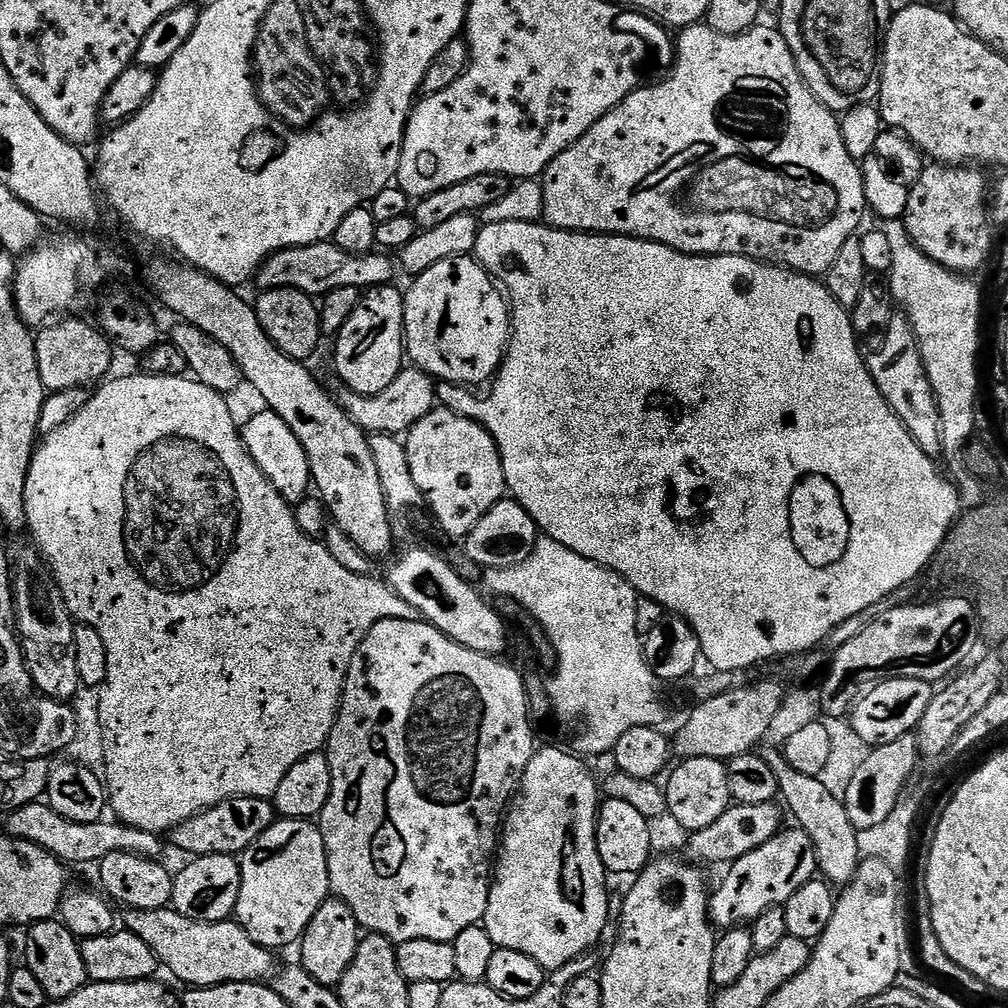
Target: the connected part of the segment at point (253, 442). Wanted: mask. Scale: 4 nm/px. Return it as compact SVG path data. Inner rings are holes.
M271 410L263 411L254 413L245 424L243 421L244 445L250 458L254 458L258 470L266 474L270 486L274 486L274 490L278 490L278 494L282 494L282 498L288 504L299 505L299 500L307 494L308 488L310 492L313 487L312 471L306 458L306 450L302 450L302 442L294 438L294 430L290 430L290 426L286 426L286 422L278 418L278 414L274 414Z

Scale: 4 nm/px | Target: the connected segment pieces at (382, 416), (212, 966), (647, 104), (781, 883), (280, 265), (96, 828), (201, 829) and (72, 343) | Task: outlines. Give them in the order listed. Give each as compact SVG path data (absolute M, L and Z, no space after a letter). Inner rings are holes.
M405 366L400 369L398 378L394 378L394 382L390 382L390 386L382 390L382 394L359 396L356 392L344 390L338 396L338 403L365 433L399 437L409 432L419 420L426 418L426 414L437 407L436 386L437 381L427 372L415 366Z
M169 906L158 910L130 908L123 913L122 924L127 931L138 934L150 950L154 950L157 961L164 964L181 980L192 988L213 988L219 984L237 984L238 982L264 982L273 975L273 953L258 946L246 930L229 918L222 922L198 922L186 918Z
M701 22L689 24L679 36L674 44L676 63L665 79L637 88L621 104L614 106L614 110L598 118L598 122L594 122L594 126L590 126L590 130L582 134L578 142L574 142L574 146L562 150L562 154L550 162L542 177L543 219L551 227L564 232L632 236L635 240L653 240L656 244L665 244L679 252L687 252L689 256L745 256L765 264L791 268L804 276L823 277L830 266L834 266L834 258L838 258L845 242L861 231L860 223L866 217L866 194L860 164L850 158L850 150L846 150L846 142L842 142L837 113L818 102L816 95L806 86L779 27L757 26L731 36L718 34L718 30Z
M799 826L782 830L766 846L758 846L758 850L750 850L742 858L738 858L727 869L724 884L720 884L711 893L708 902L708 915L715 927L720 930L751 925L763 912L771 908L779 908L808 880L817 875L816 851L814 842Z
M334 242L287 248L281 252L273 252L264 261L263 266L256 271L254 284L257 284L257 289L260 290L293 288L313 298L323 298L329 292L342 290L342 286L354 286L361 290L379 288L382 284L392 284L395 281L397 265L394 260L392 265L388 256L391 255L380 250L363 254L347 252Z
M46 802L17 808L8 818L7 835L38 845L51 856L59 858L60 863L65 866L73 866L72 864L96 866L115 852L145 856L148 860L160 860L163 857L164 844L160 841L163 839L157 833L131 828L128 824L119 823L112 818L105 818L98 822L70 822L62 818L62 814L55 812Z
M235 796L212 808L206 808L194 818L186 818L177 828L172 829L170 839L180 852L189 852L189 857L235 856L239 857L270 826L276 823L278 813L271 799L259 800L253 796Z
M63 320L41 327L36 336L38 374L48 392L87 389L88 384L95 385L103 381L112 368L114 345L95 323L87 324L84 320Z

